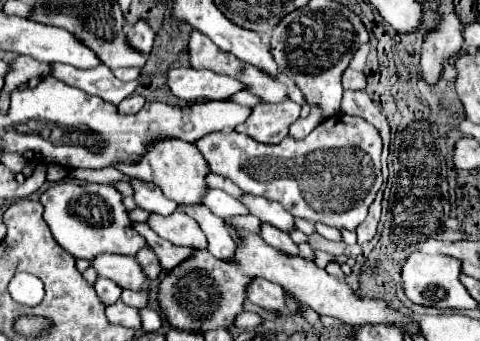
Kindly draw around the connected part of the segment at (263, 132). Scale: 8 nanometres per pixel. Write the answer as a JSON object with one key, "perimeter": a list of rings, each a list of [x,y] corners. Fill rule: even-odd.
{"perimeter":[[[290,99],[276,105],[260,103],[252,109],[250,117],[244,123],[236,125],[236,131],[246,133],[260,143],[280,143],[288,135],[288,127],[298,119],[298,115],[300,105]],[[242,129],[254,129],[254,133]]]}

